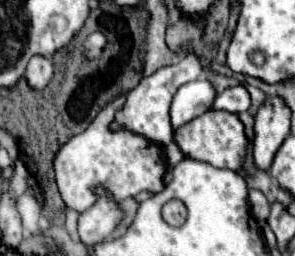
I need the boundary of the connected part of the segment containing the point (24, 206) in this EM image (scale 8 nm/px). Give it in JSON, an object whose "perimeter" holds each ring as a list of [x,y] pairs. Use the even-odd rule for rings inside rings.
{"perimeter":[[[26,190],[26,192],[18,198],[16,204],[18,204],[18,210],[20,210],[20,214],[22,214],[22,224],[24,224],[24,228],[26,228],[28,232],[38,232],[38,230],[40,230],[40,228],[38,228],[40,206],[38,206],[38,202],[34,200],[32,192]]]}

